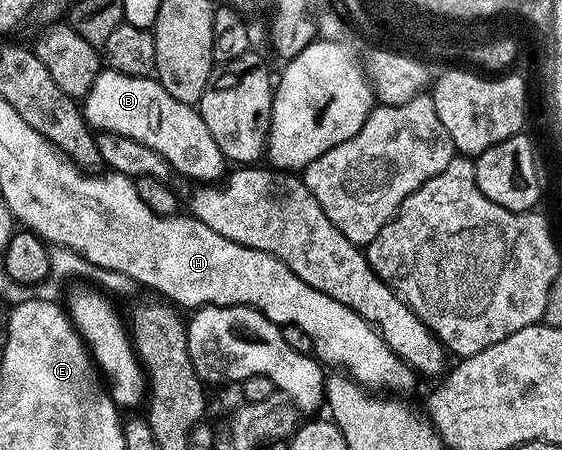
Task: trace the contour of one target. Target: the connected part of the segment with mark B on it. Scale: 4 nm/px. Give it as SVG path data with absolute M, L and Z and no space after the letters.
M103 70L84 98L84 115L91 129L115 132L117 136L138 140L163 156L175 173L198 180L194 182L218 182L223 179L222 151L220 146L216 146L212 134L208 134L208 126L204 126L204 118L200 118L197 107L176 102L176 98L172 98L172 94L168 94L157 79Z

